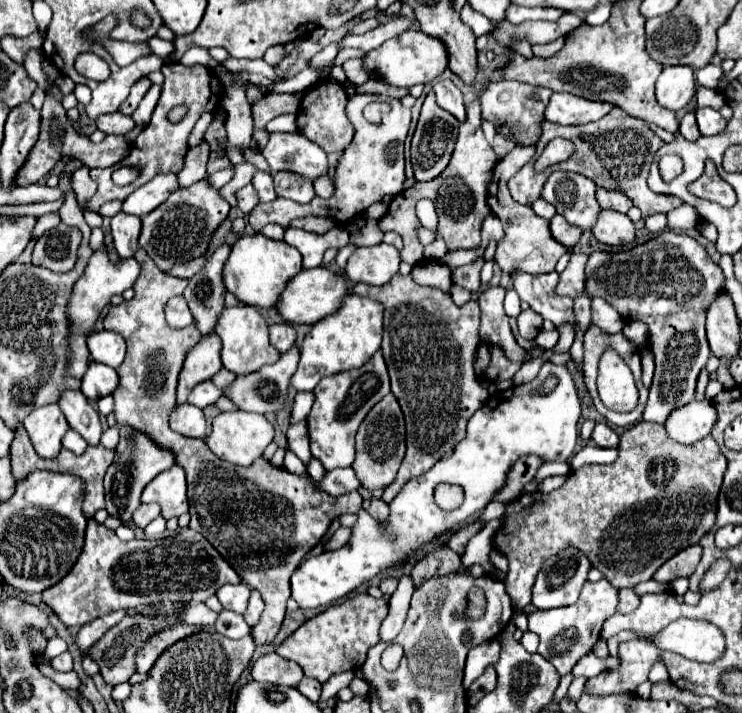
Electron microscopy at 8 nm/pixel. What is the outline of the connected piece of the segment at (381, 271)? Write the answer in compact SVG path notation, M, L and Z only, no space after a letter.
M386 243L374 247L358 247L344 269L352 283L384 285L398 273L400 255L398 249Z

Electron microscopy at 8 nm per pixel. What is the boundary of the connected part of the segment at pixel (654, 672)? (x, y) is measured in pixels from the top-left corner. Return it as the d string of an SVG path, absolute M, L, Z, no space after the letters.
M661 661L655 663L652 669L650 670L648 680L651 683L656 683L666 679L669 679L669 674L666 666Z

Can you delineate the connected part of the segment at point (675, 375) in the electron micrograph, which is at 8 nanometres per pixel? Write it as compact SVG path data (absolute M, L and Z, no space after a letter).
M666 229L658 237L650 239L648 243L632 247L622 253L596 251L590 255L588 265L586 265L588 297L594 297L594 295L604 297L626 321L642 321L648 325L648 341L654 353L656 373L650 387L646 411L642 415L644 421L664 425L672 409L678 409L680 405L686 405L688 401L694 399L696 377L708 361L708 343L704 337L706 309L710 301L722 291L722 287L724 287L724 275L720 267L710 259L706 249L696 239L684 233L676 233L672 229Z

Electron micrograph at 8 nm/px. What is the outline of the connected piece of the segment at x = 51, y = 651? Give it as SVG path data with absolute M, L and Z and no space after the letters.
M56 637L56 639L50 639L50 641L48 641L46 651L44 651L44 657L50 661L50 659L54 659L56 655L60 655L60 653L64 653L64 651L68 651L68 643L66 643L64 639Z

